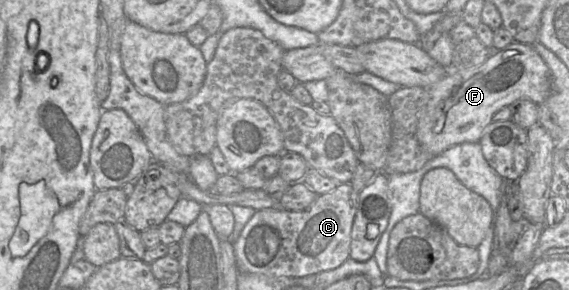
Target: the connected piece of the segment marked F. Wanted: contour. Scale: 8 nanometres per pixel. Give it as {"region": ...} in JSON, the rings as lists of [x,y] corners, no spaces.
{"region":[[[513,41],[511,44],[509,44],[502,50],[492,50],[492,55],[482,65],[465,70],[448,71],[448,74],[445,77],[443,77],[441,80],[439,80],[438,82],[436,82],[435,84],[433,84],[428,88],[428,95],[429,95],[428,102],[418,113],[418,122],[416,130],[417,140],[422,147],[424,147],[434,156],[440,155],[446,149],[457,144],[462,144],[466,142],[470,143],[479,142],[485,128],[491,122],[493,122],[492,120],[493,115],[500,109],[506,106],[510,106],[512,103],[514,103],[519,99],[528,99],[537,105],[545,103],[546,99],[550,95],[550,92],[551,92],[551,72],[547,64],[544,62],[541,56],[535,51],[532,45]]]}

